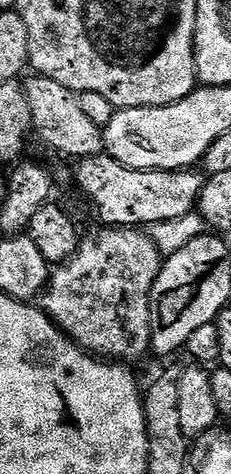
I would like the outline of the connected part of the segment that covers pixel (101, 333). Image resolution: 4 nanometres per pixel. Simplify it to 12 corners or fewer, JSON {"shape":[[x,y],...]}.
{"shape":[[104,229],[51,272],[38,306],[105,361],[152,346],[162,256]]}

